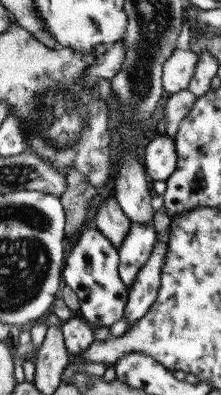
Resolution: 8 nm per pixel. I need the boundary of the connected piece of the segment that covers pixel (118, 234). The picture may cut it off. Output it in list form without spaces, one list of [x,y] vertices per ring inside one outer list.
[[[113,195],[103,200],[95,219],[99,232],[118,250],[129,235],[131,222]]]

